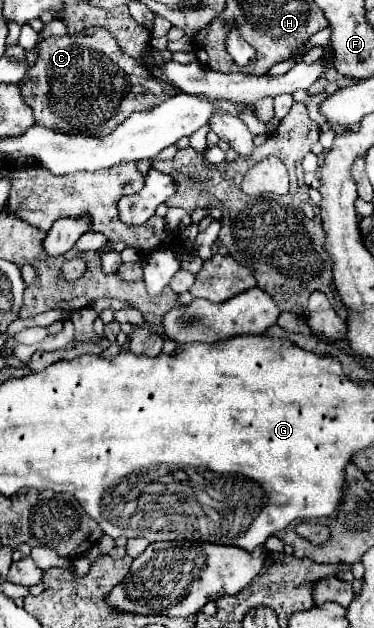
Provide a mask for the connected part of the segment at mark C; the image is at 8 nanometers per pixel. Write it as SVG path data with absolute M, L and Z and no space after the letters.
M84 29L82 33L66 35L66 37L46 37L40 43L36 65L32 67L32 77L20 85L24 101L34 109L34 119L38 125L48 125L48 129L56 129L60 133L76 133L76 135L92 135L104 137L116 129L122 121L126 121L134 111L148 111L160 101L176 95L176 89L150 75L150 71L136 63L134 57L124 53L118 41L106 33L106 29Z

